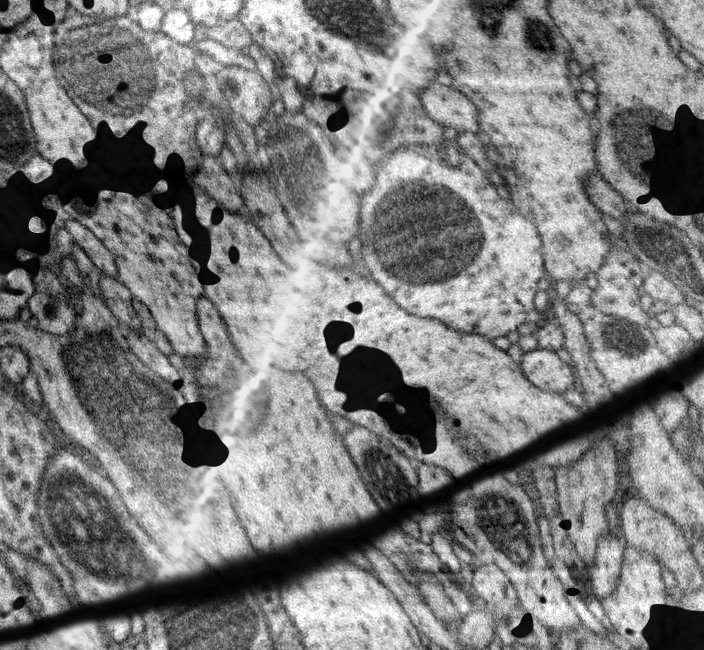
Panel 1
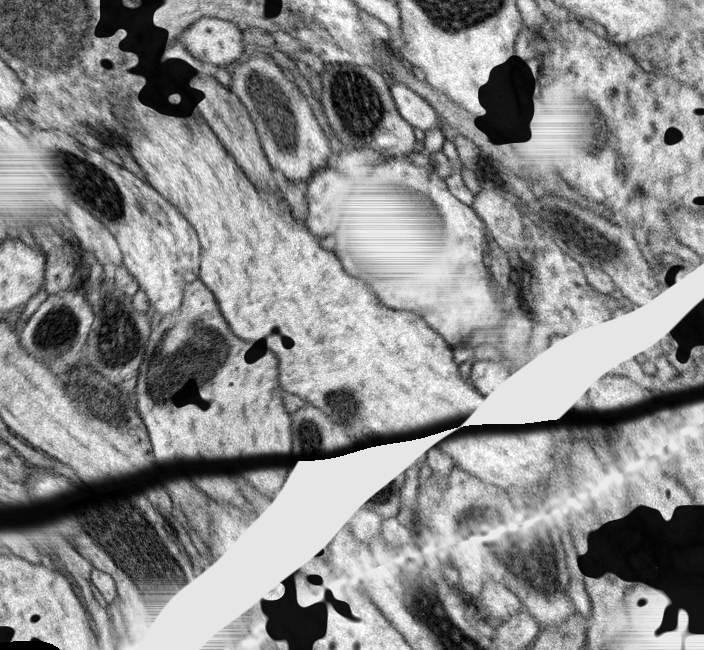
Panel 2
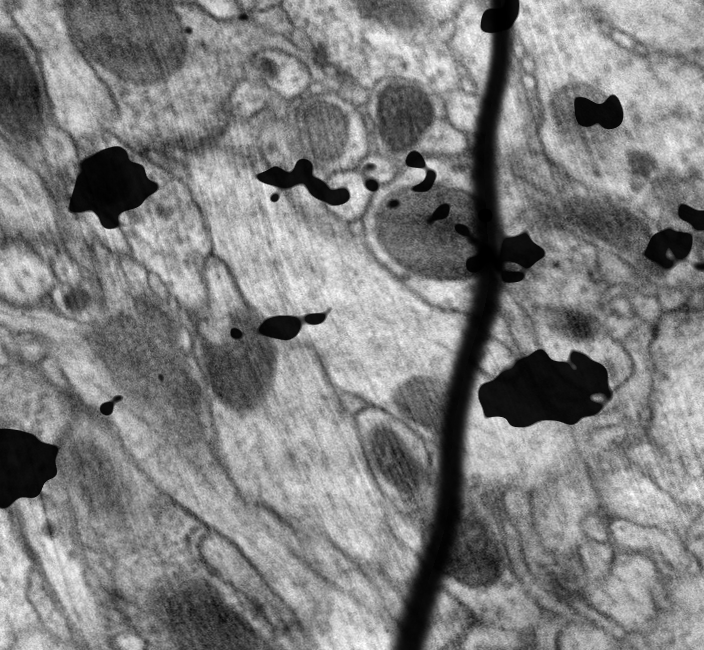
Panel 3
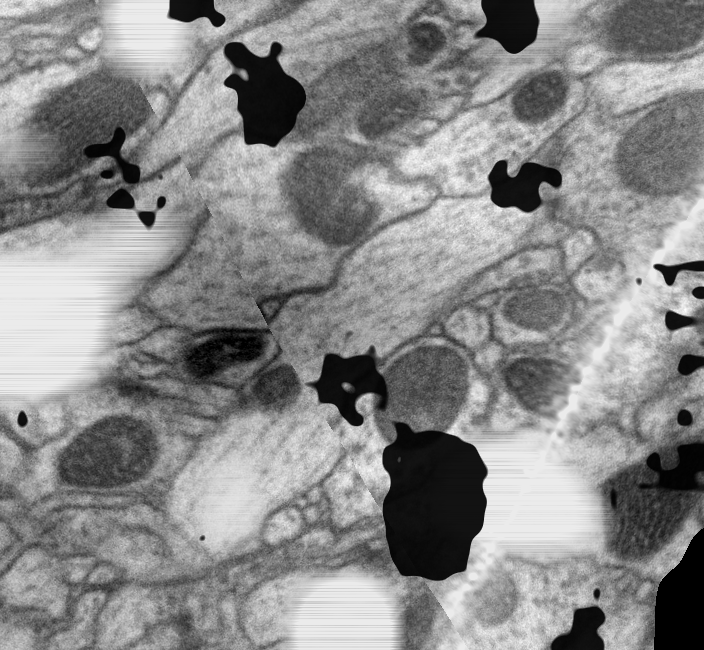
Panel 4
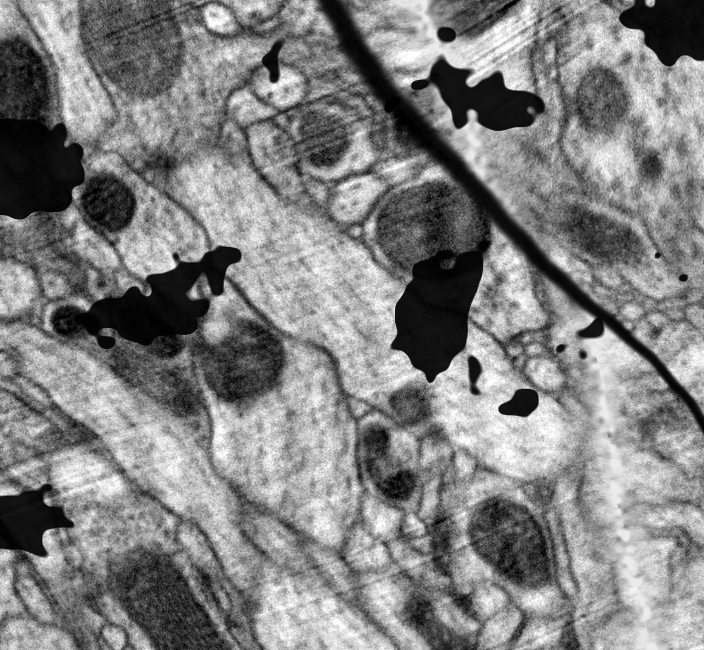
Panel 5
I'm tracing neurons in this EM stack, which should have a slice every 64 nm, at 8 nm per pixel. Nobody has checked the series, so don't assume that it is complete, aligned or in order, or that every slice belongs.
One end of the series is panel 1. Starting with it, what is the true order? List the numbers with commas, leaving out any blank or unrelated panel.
1, 3, 4, 5, 2

